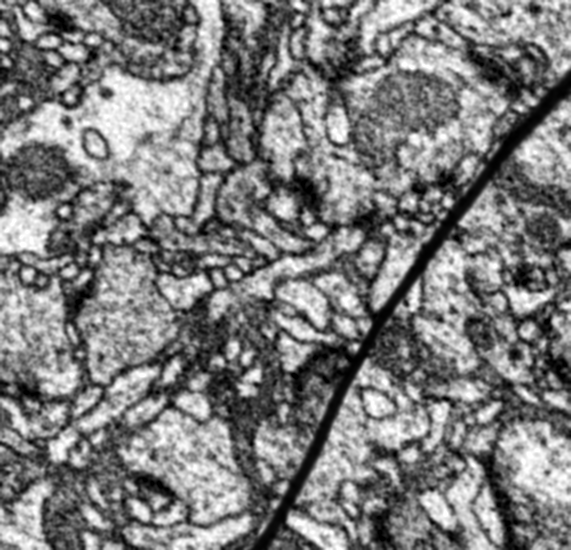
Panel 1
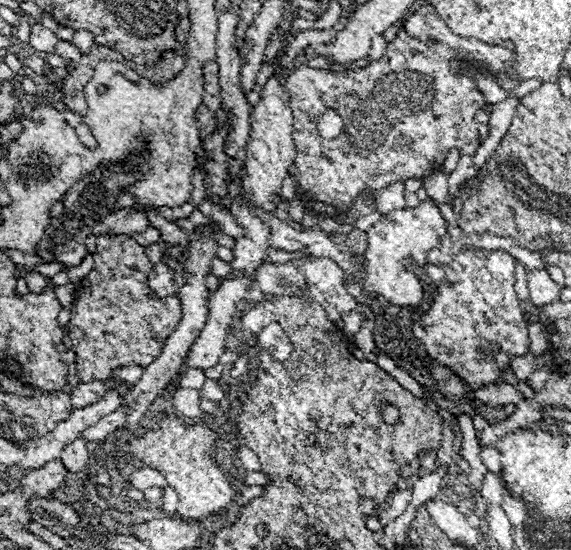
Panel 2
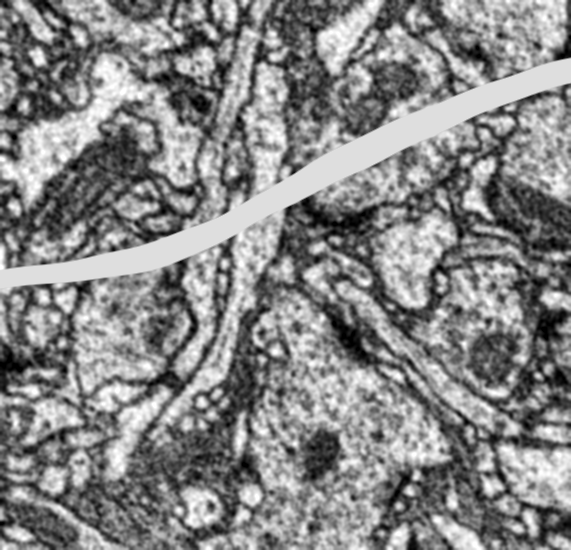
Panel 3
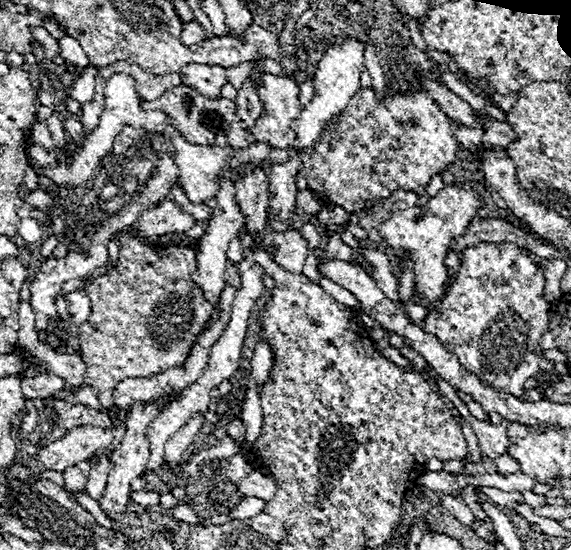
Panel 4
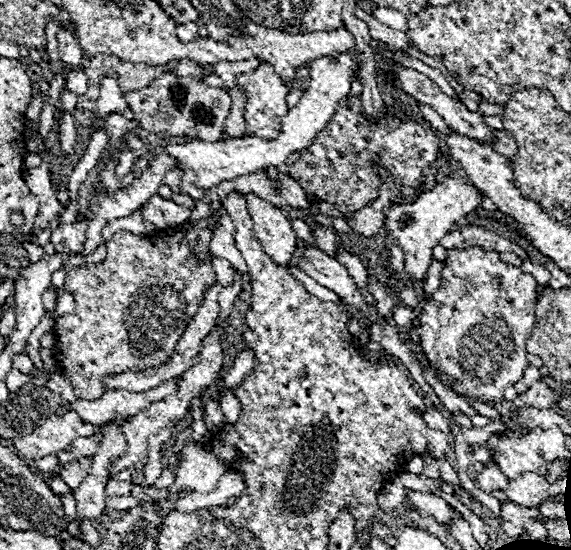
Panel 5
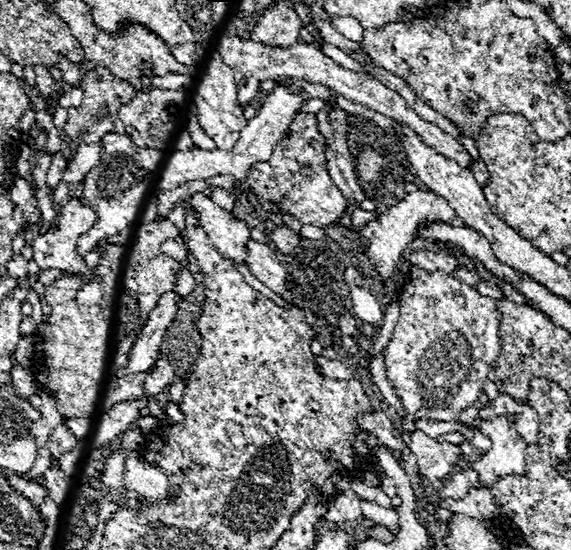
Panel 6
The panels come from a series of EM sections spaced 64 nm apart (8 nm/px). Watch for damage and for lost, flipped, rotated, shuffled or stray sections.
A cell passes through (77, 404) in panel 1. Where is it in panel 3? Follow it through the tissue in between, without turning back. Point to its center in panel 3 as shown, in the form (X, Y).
(106, 400)

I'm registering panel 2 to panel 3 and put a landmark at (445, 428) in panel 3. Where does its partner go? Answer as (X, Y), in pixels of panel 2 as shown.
(442, 420)

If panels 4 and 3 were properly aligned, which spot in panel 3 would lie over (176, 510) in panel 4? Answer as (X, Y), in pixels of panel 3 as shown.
(159, 518)

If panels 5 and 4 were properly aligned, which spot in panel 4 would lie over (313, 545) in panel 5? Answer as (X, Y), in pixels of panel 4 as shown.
(335, 546)

